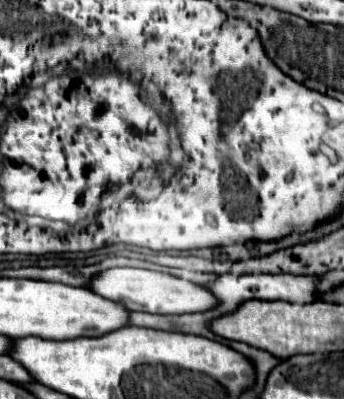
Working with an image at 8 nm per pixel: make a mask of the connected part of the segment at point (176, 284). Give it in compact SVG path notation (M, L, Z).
M115 267L99 273L91 285L91 291L123 303L129 311L145 311L145 313L161 313L161 315L183 315L183 313L203 313L217 305L217 297L205 289L203 285L147 269L131 269L131 267Z

